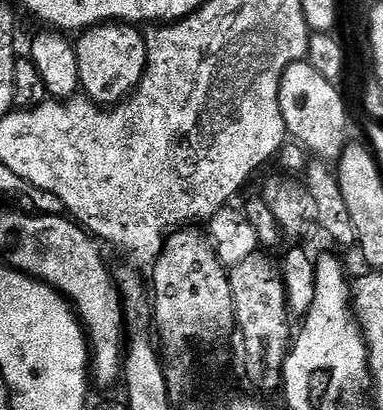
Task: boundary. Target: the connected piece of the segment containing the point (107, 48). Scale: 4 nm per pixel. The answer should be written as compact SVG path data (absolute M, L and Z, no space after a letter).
M112 21L88 27L74 40L82 94L101 107L114 108L135 92L147 68L147 41L138 26Z

